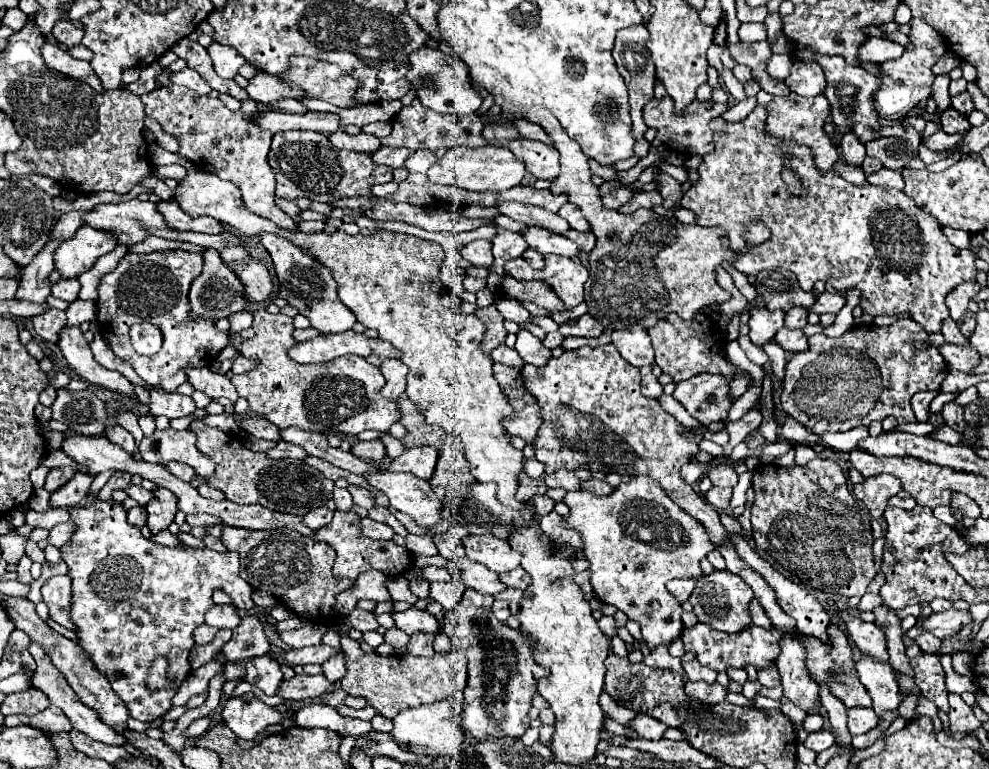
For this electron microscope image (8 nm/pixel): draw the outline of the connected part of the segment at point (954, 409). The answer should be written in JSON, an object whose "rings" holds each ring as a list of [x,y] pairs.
{"rings":[[[956,400],[944,404],[942,408],[942,418],[946,422],[946,426],[954,428],[956,432],[962,432],[966,428],[966,422],[964,422],[964,406],[956,404]]]}

